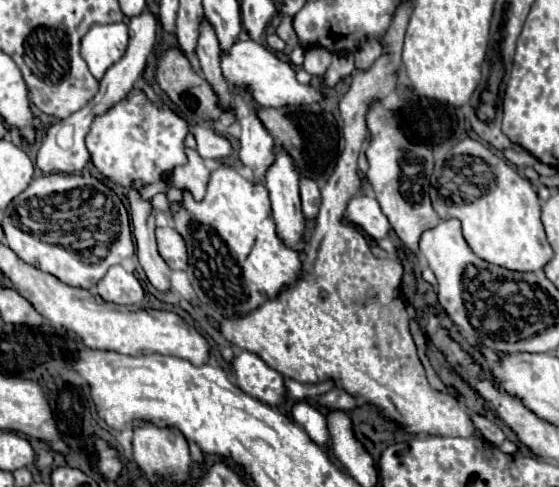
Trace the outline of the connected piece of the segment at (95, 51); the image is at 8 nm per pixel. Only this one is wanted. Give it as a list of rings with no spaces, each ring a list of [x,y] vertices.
[[[110,23],[94,25],[82,39],[82,59],[88,63],[90,73],[100,81],[104,73],[124,55],[128,47],[128,25]]]

